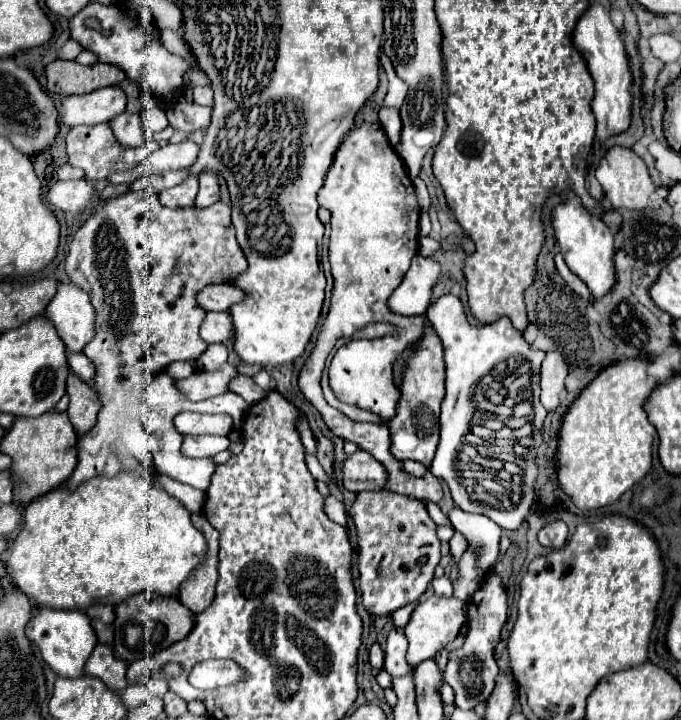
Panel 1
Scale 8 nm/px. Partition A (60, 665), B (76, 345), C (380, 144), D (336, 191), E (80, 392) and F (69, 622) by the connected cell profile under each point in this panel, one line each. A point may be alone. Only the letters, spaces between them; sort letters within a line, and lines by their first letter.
A F
B
C D
E

